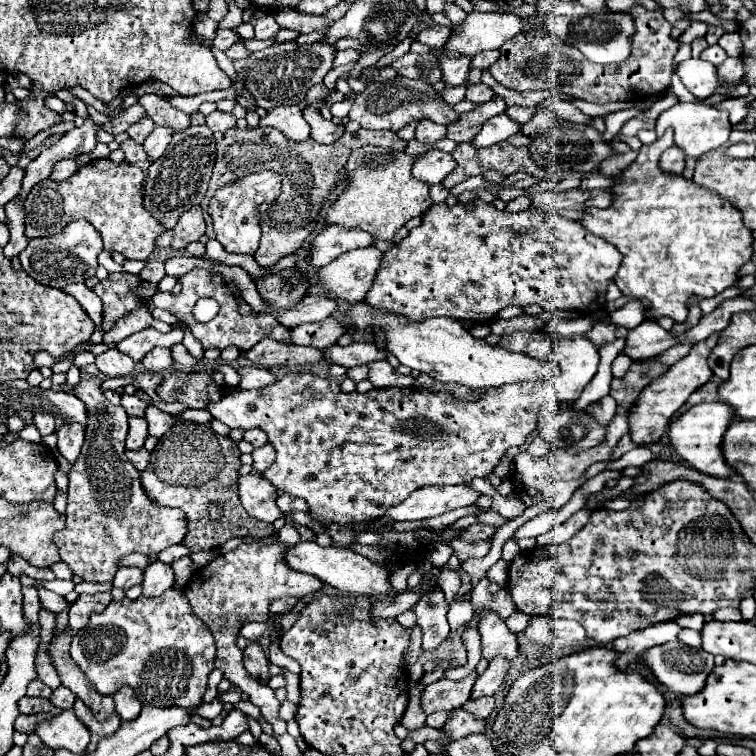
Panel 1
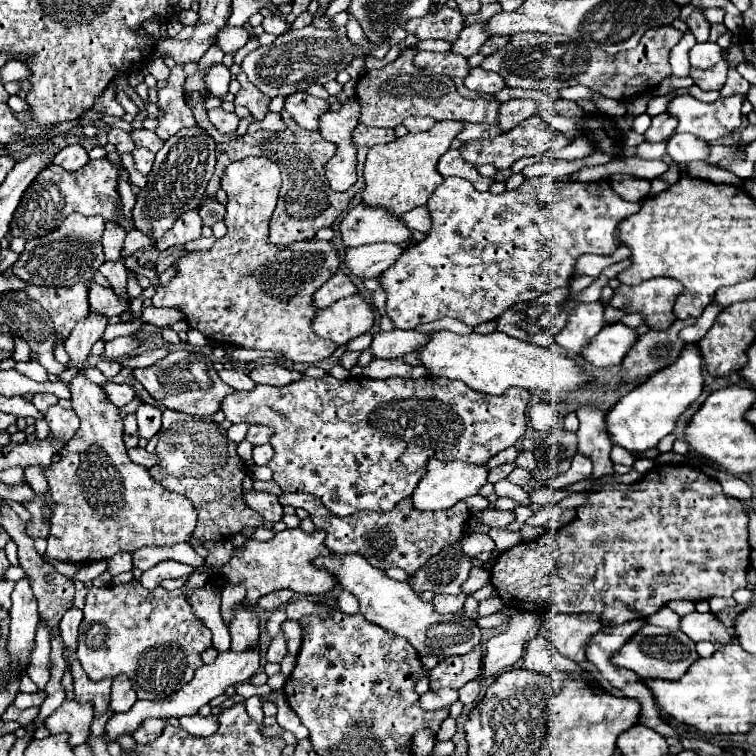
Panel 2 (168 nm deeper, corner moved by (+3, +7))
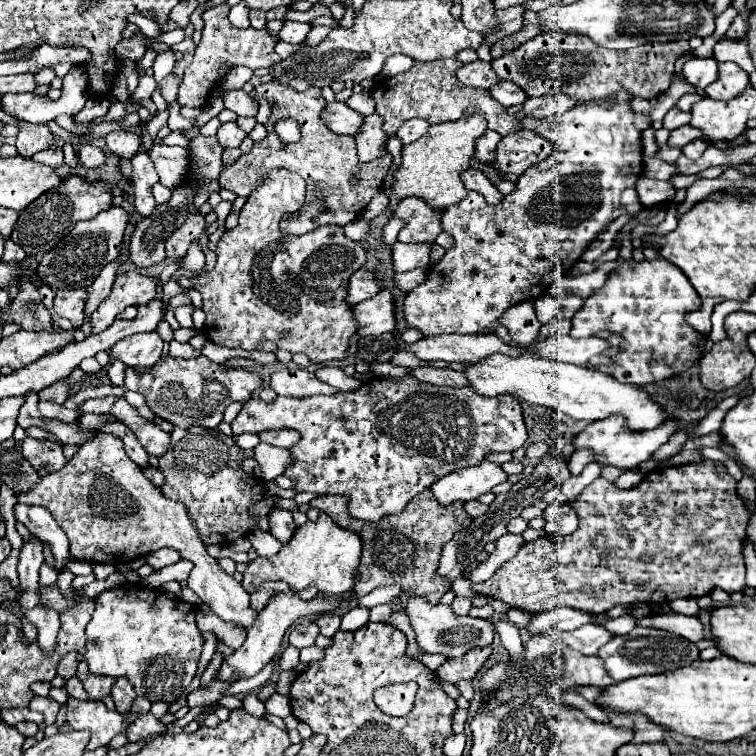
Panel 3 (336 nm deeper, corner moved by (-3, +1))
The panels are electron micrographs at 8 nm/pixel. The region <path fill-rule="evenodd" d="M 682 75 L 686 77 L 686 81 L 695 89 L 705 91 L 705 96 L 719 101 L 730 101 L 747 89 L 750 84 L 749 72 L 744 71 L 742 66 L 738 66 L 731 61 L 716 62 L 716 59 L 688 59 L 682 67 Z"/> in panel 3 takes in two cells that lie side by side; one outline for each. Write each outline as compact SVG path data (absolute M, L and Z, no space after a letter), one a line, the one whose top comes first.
M688 59L682 67L682 75L695 89L705 91L717 79L718 62L716 59Z
M731 61L718 62L718 76L705 89L705 96L719 101L730 101L747 89L750 84L749 72Z

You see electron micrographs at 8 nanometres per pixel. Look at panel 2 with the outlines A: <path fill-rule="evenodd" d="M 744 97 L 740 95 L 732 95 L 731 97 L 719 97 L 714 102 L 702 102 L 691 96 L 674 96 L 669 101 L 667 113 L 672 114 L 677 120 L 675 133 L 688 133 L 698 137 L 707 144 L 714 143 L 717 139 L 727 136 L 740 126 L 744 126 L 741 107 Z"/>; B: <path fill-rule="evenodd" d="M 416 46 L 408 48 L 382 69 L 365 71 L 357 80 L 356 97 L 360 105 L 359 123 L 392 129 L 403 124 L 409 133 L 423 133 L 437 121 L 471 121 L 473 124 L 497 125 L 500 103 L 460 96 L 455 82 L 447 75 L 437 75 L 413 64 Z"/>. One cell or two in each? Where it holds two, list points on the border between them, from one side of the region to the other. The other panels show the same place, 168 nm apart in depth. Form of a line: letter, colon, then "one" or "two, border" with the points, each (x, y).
A: one
B: two, border (437, 120), (432, 116), (411, 115), (403, 123)

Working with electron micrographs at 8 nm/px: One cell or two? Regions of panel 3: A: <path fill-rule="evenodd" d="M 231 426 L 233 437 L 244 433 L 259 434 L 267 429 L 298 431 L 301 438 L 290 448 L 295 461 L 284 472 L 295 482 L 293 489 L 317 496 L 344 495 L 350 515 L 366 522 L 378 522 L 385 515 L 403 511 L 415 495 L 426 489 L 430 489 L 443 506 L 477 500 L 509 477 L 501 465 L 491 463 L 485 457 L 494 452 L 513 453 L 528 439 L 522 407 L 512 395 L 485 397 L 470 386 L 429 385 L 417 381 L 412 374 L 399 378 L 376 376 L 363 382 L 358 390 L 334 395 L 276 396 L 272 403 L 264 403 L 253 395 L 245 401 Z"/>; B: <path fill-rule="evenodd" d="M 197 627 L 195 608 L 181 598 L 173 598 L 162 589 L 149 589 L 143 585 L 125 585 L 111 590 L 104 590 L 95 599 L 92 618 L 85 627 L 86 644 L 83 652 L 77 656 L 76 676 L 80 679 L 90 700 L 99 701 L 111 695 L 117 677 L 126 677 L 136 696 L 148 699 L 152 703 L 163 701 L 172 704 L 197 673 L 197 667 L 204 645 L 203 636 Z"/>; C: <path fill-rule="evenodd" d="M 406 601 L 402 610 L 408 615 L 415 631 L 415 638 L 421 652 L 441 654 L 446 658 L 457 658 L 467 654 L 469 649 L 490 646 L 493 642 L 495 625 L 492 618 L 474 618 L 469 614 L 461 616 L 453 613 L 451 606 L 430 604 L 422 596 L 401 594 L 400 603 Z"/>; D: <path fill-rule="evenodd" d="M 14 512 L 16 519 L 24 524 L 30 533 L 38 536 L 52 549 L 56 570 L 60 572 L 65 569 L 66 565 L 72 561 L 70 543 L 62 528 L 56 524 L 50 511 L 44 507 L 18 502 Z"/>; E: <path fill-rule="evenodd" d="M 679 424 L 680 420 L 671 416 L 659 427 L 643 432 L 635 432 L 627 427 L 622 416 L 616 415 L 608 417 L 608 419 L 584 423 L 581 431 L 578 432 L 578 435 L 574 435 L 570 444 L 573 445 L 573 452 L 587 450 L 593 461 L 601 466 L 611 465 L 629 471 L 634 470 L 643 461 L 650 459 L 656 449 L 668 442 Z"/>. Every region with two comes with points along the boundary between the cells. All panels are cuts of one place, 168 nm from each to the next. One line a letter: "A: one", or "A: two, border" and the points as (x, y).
A: two, border (484, 457), (476, 464), (463, 466), (448, 472), (438, 478), (428, 488)
B: two, border (83, 652), (83, 657), (91, 673), (106, 674), (115, 678)
C: one
D: one
E: one

